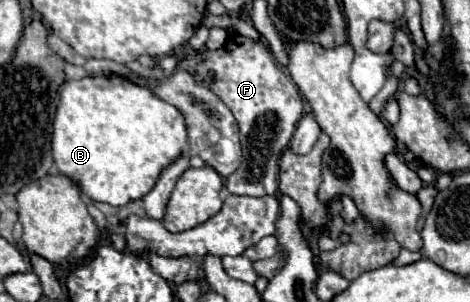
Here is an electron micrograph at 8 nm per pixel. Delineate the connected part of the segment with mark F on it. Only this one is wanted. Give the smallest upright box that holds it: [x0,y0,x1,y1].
[178,35,302,197]

